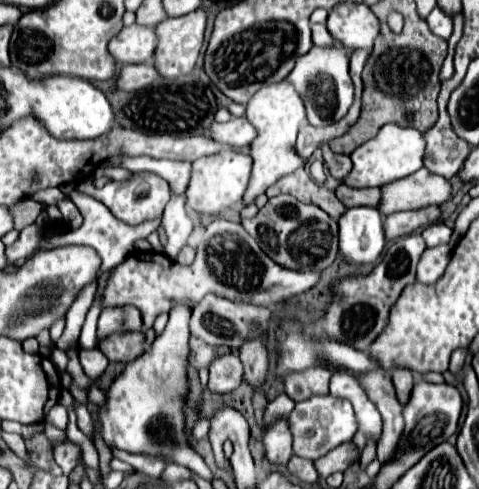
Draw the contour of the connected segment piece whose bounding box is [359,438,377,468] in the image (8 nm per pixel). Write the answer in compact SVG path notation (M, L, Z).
M369 438L367 444L365 444L365 448L363 448L363 456L361 456L361 460L359 460L361 468L365 468L365 466L375 458L375 446L377 446L377 442L375 442L373 438Z

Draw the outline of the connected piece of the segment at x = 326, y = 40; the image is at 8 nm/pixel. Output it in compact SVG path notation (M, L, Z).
M315 24L313 26L313 44L317 46L335 46L335 40L329 36L329 30L325 28L325 24Z

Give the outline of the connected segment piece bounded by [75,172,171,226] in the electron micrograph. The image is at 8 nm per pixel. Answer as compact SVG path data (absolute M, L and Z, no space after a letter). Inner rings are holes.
M137 172L137 174L131 174L127 180L121 180L121 182L111 180L103 188L95 188L91 184L91 180L87 180L85 184L79 184L75 188L81 190L81 192L89 192L89 196L101 200L113 212L113 216L117 216L119 220L125 220L127 224L133 224L133 226L141 224L145 220L161 216L165 204L171 198L169 184L163 178L159 178L157 174L153 174L153 172Z

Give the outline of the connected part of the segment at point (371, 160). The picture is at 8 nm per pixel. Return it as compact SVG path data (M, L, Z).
M385 124L373 140L361 144L351 154L353 170L343 182L353 188L371 188L371 186L391 184L423 168L423 158L425 158L425 134L421 130L403 128L399 124Z

